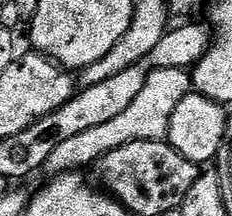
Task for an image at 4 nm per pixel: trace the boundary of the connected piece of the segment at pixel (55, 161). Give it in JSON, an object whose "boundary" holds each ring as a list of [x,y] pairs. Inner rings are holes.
{"boundary":[[[185,69],[151,70],[144,88],[140,88],[140,96],[136,96],[136,100],[132,100],[132,104],[128,104],[128,108],[120,112],[120,116],[58,144],[46,161],[45,171],[49,171],[48,174],[52,176],[74,172],[86,168],[82,166],[97,163],[98,159],[124,144],[132,144],[136,140],[156,142],[165,139],[170,133],[170,121],[172,112],[176,112],[176,104],[180,104],[180,100],[184,100],[184,96],[191,93],[192,78]]]}

